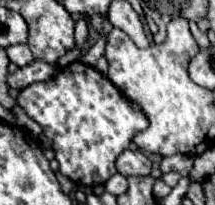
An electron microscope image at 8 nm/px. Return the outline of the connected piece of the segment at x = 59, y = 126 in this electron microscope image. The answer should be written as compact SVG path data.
M73 62L71 66L65 66L61 72L57 72L53 78L49 78L47 82L37 82L31 84L27 88L21 90L17 104L21 108L25 108L25 112L41 124L43 134L47 138L51 138L53 142L53 150L55 150L55 158L59 162L59 170L61 174L65 174L67 178L71 178L75 184L79 186L99 186L105 184L117 170L115 170L115 160L117 156L129 148L131 138L147 128L147 118L141 112L139 106L131 104L111 82L107 76L103 76L101 72L97 72L95 68L81 64L81 62Z

